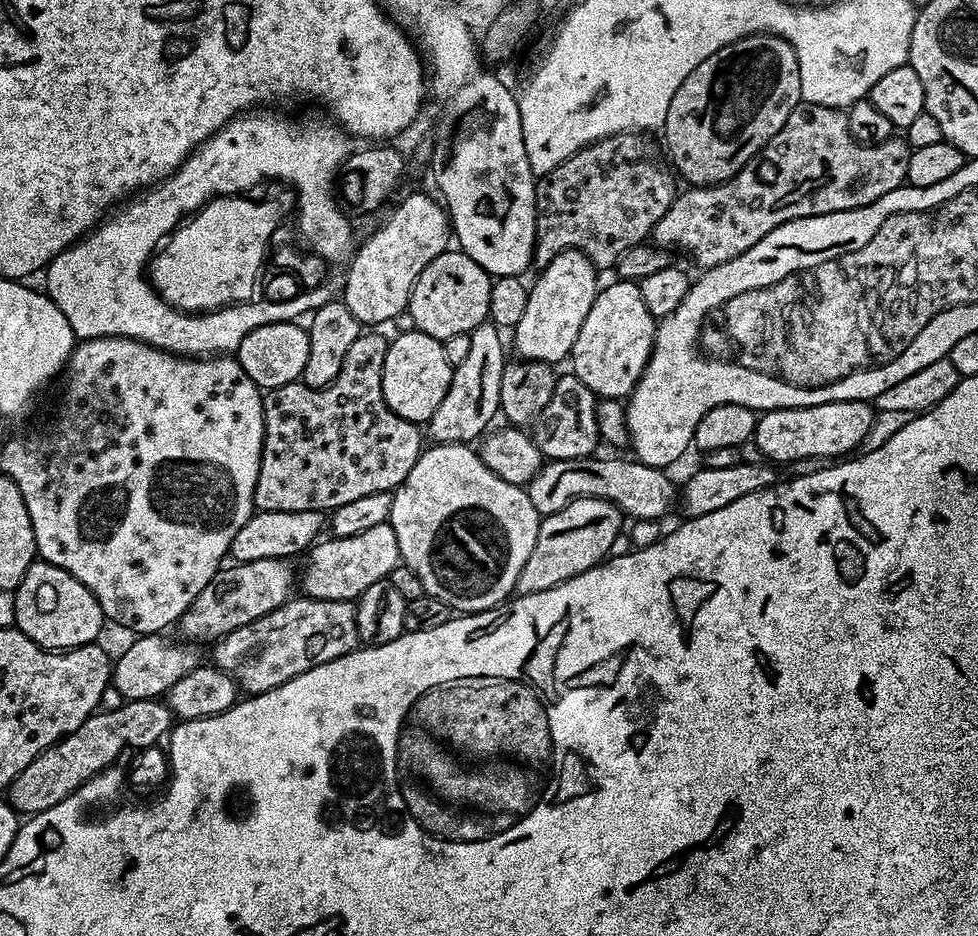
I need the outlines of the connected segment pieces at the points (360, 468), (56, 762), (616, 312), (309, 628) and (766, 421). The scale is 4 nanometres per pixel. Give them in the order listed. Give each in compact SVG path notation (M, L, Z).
M368 330L359 336L346 353L346 359L342 361L342 370L338 370L338 378L330 382L324 388L311 388L303 382L269 388L263 393L264 398L264 449L260 455L260 469L258 470L258 482L254 490L254 504L261 512L297 512L298 510L314 510L327 513L338 506L346 506L346 502L354 502L357 498L366 498L366 494L378 494L379 492L392 492L400 487L401 482L414 470L414 462L418 462L422 451L420 444L421 429L411 424L406 418L394 414L382 394L382 370L386 362L386 354L390 343L389 337L379 336L379 331Z
M159 699L130 700L121 703L118 708L97 711L88 716L86 722L78 726L78 730L56 741L51 748L36 756L34 762L22 770L22 774L15 776L6 789L6 799L20 814L50 810L50 806L58 806L62 798L74 794L78 786L111 769L129 745L132 748L151 748L157 745L161 741L160 735L162 738L173 724L171 708Z
M617 279L597 291L594 306L578 330L570 357L571 375L577 376L597 398L619 400L631 396L648 364L657 321L642 302L639 283Z
M288 599L278 610L215 641L211 663L245 688L245 693L268 692L308 668L342 658L360 644L353 601L296 599Z
M835 400L818 406L805 408L776 408L772 412L763 413L756 421L754 445L769 461L772 460L812 460L815 456L832 456L828 458L844 458L855 453L860 443L868 436L872 428L874 408L867 400Z

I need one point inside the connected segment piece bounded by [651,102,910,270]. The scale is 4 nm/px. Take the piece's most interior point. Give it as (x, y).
(813, 166)

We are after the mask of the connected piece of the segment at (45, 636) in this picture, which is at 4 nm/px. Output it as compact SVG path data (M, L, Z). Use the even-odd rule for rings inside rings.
M37 559L26 570L22 582L14 589L16 597L16 623L15 627L20 629L22 634L34 641L40 648L49 650L67 650L77 648L83 644L90 644L99 641L100 631L106 625L106 617L98 598L74 574L62 570L53 564L47 564L45 560Z

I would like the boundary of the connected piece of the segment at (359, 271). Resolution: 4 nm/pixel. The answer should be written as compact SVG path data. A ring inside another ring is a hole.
M412 192L392 212L392 217L365 242L355 249L350 263L347 265L348 277L344 280L344 305L358 318L362 326L380 326L395 316L404 316L410 294L414 290L414 282L418 282L418 274L438 258L438 254L450 248L450 217L445 205L435 195L427 196L424 192Z

